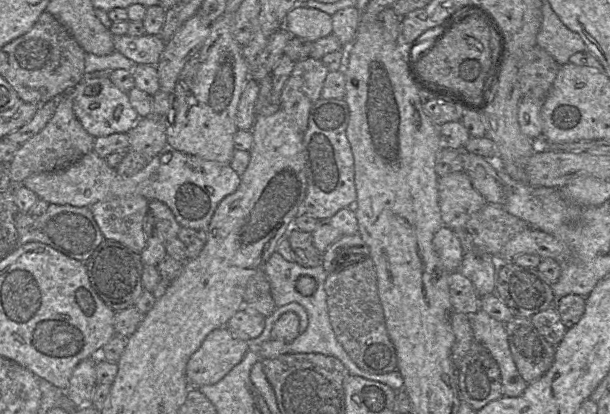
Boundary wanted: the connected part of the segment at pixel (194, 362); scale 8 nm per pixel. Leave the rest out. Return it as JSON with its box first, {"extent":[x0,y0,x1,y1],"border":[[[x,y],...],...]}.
{"extent":[186,326,249,388],"border":[[[226,326],[211,331],[187,362],[186,378],[189,386],[199,388],[217,383],[243,359],[249,348],[247,341],[233,337]]]}

